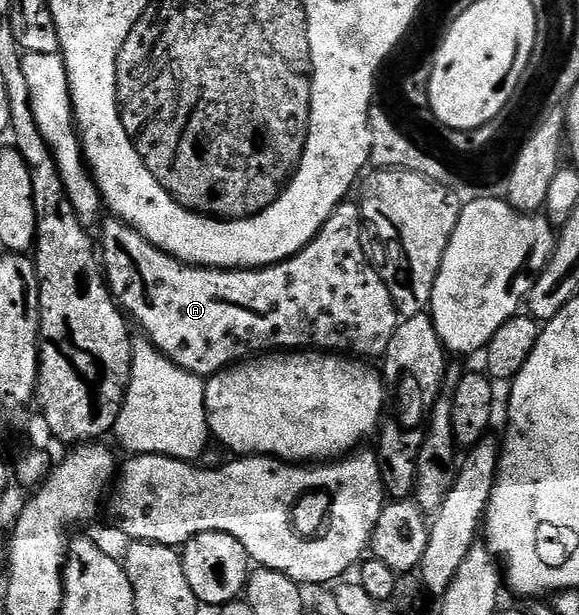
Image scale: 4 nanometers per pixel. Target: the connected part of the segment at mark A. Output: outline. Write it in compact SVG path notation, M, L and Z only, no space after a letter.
M356 202L339 204L330 214L330 218L322 226L322 230L305 246L298 254L294 254L288 260L277 264L271 264L265 268L198 268L190 264L183 264L181 260L173 258L169 252L158 250L146 238L142 238L136 230L124 221L108 218L103 221L104 229L98 236L98 248L102 253L103 273L107 277L109 290L116 303L133 321L140 323L140 328L146 339L162 353L166 359L172 360L182 370L192 372L195 376L207 378L224 371L225 368L243 362L257 354L276 354L281 350L327 350L333 354L351 354L356 358L372 358L368 356L383 357L386 346L390 346L390 338L394 334L398 323L396 303L390 298L390 290L382 282L382 278L368 262L368 256L364 253L364 238L360 222L360 206Z

